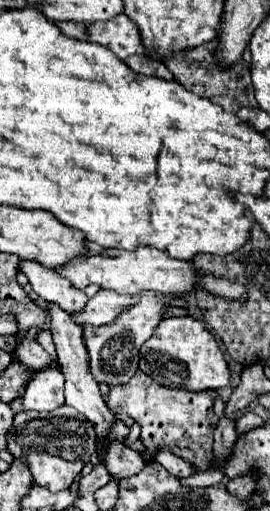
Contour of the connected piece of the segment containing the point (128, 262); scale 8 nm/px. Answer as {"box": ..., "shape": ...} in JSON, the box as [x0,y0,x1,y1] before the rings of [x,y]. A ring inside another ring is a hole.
{"box":[52,245,244,299],"shape":[[[140,245],[134,251],[120,251],[120,249],[106,249],[98,255],[94,253],[86,253],[86,255],[76,255],[70,263],[64,263],[62,267],[52,269],[58,275],[62,275],[64,279],[68,279],[72,283],[74,289],[84,289],[90,283],[96,283],[102,289],[108,291],[116,291],[120,295],[138,295],[144,289],[150,291],[162,291],[162,293],[174,293],[174,295],[184,295],[190,289],[194,289],[198,283],[202,283],[202,287],[210,293],[222,295],[222,297],[238,297],[244,299],[244,287],[240,287],[240,283],[232,283],[232,281],[222,281],[222,279],[214,279],[210,275],[206,277],[196,277],[196,271],[192,267],[192,263],[188,261],[180,261],[180,259],[172,259],[168,255],[164,255],[162,251],[154,249],[154,247],[146,247]]]}

